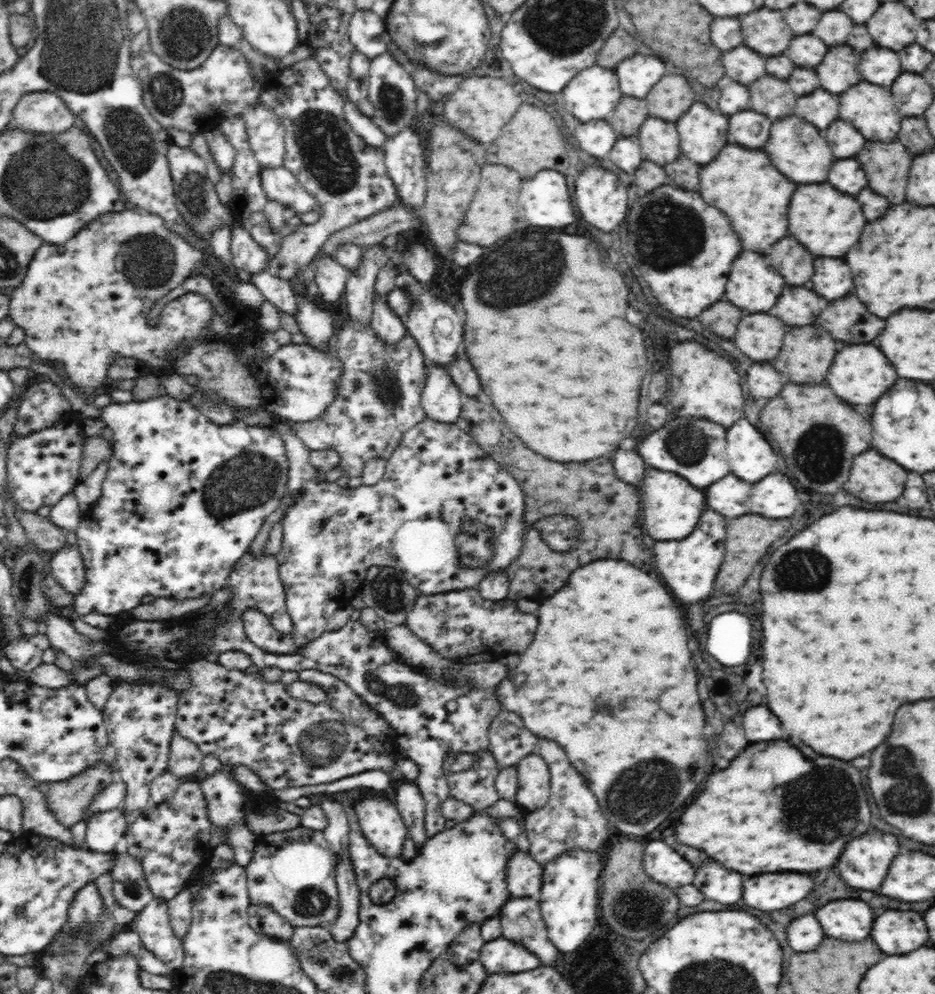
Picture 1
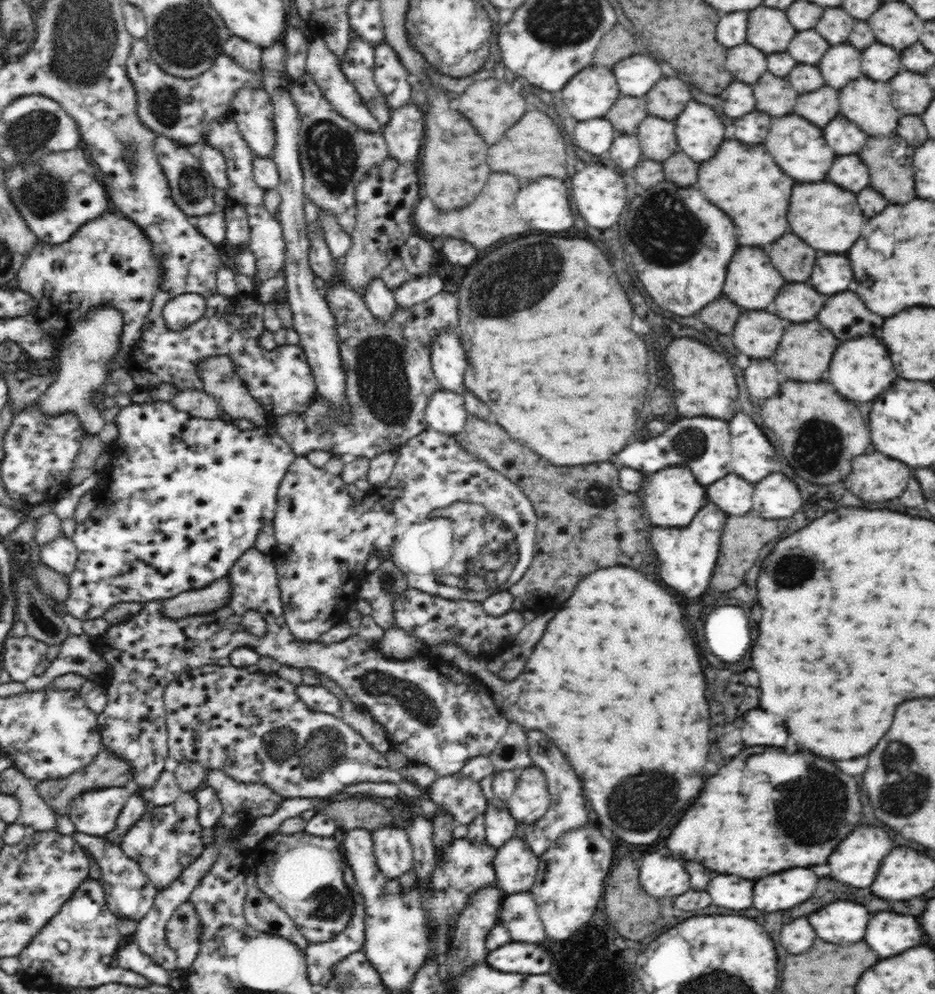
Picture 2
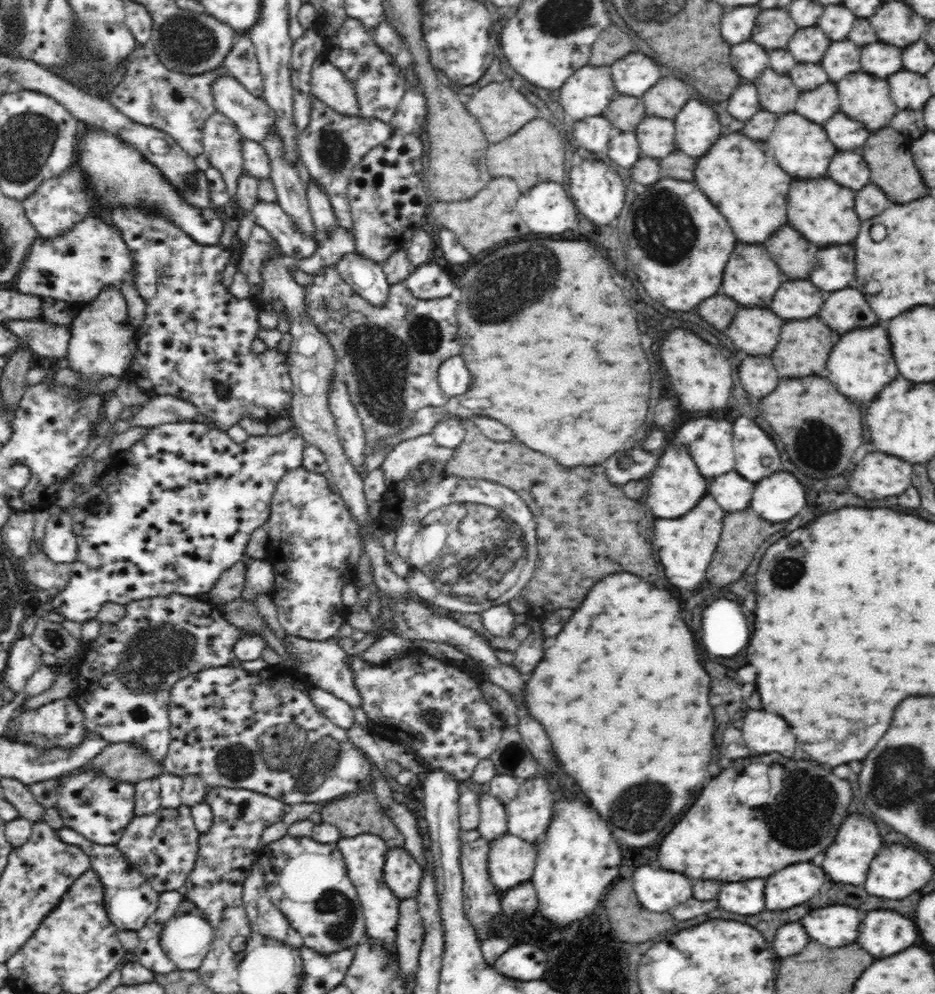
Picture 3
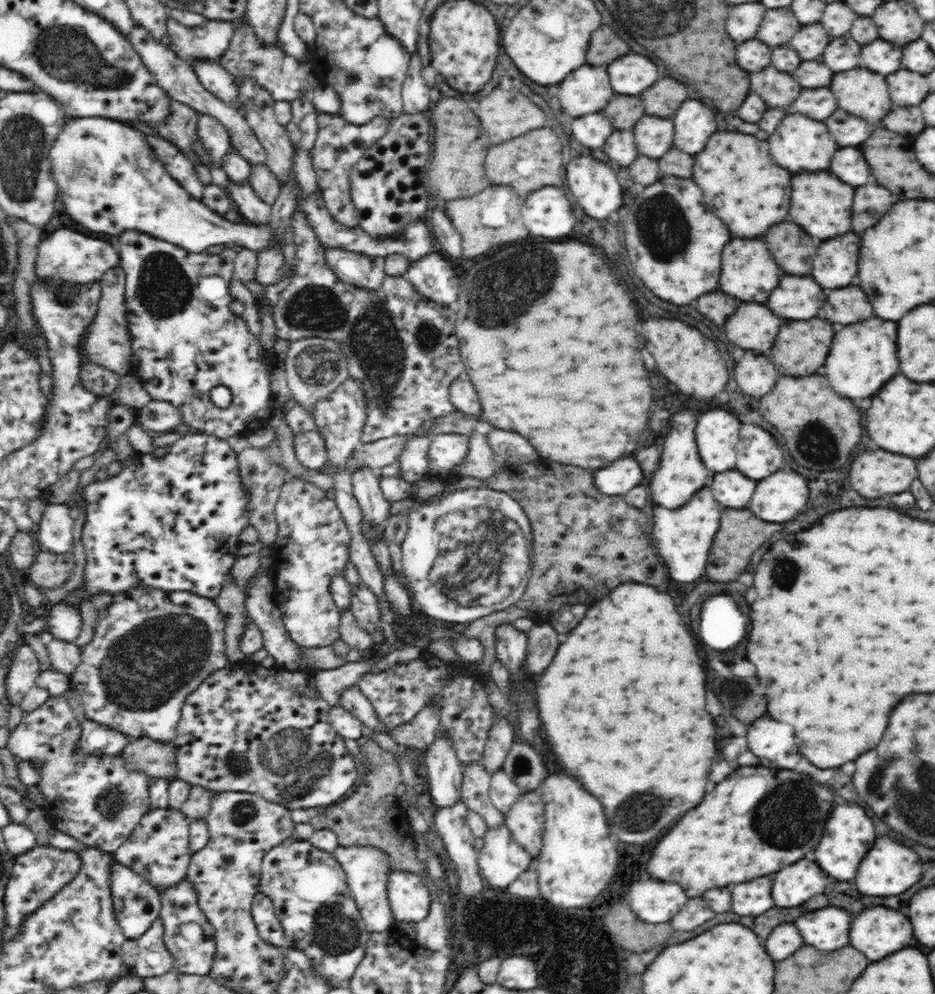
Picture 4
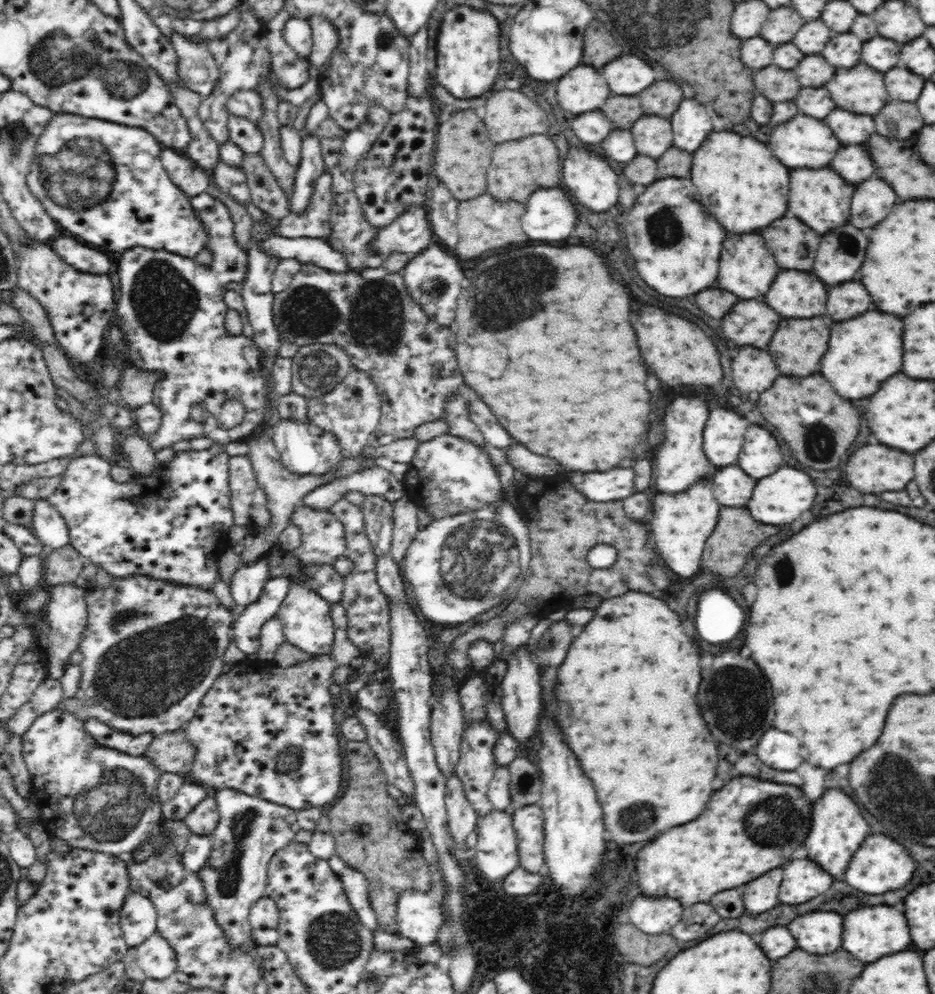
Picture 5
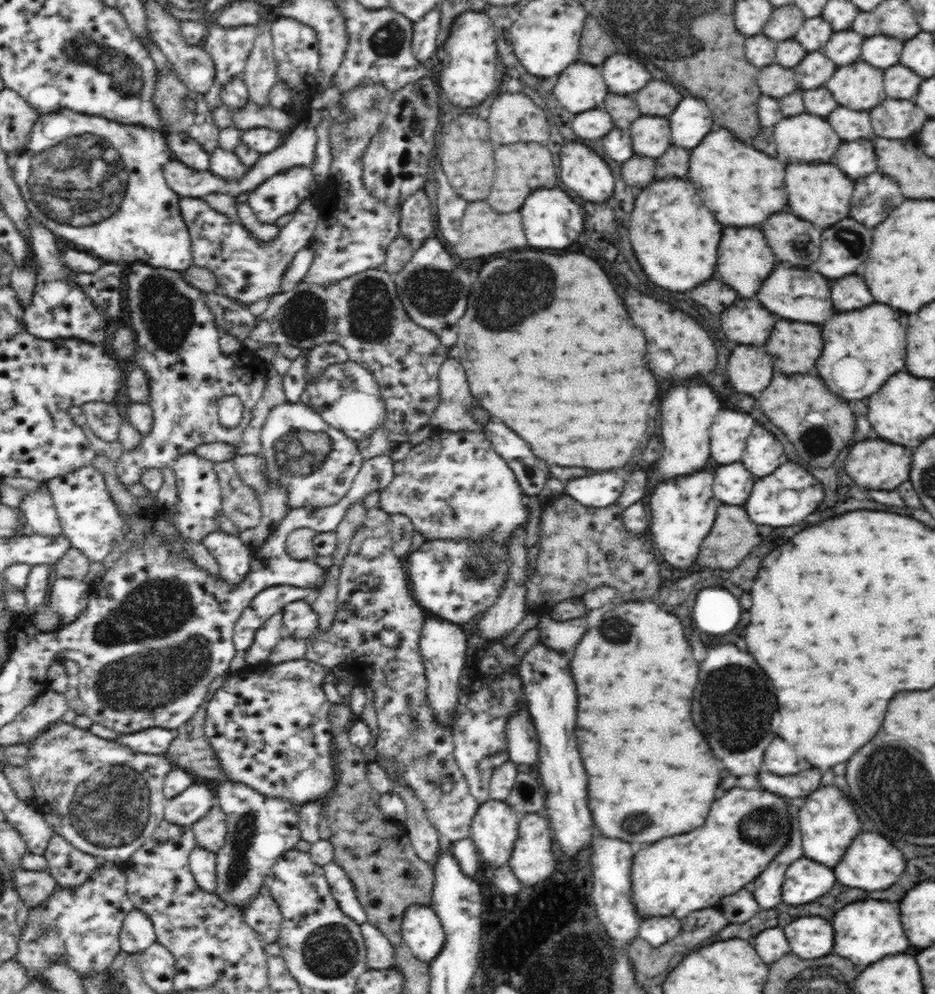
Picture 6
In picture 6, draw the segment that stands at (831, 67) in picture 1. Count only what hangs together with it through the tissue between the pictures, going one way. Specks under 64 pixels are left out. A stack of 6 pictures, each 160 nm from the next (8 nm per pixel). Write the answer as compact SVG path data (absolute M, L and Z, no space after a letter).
M844 30L844 32L834 32L828 44L824 46L824 54L838 66L852 64L860 58L860 48L862 48L864 36Z

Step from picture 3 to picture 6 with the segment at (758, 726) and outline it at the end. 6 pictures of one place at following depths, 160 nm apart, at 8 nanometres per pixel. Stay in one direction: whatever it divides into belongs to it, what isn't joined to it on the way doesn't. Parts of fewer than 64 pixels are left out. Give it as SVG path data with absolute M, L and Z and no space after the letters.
M782 738L772 740L768 750L764 752L762 764L766 766L764 770L772 774L780 774L780 776L802 772L808 766L808 762L800 758L800 752L794 752L794 746L790 746Z

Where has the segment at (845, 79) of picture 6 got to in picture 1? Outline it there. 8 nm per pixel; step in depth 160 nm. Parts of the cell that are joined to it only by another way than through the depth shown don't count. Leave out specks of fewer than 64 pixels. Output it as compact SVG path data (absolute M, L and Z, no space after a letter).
M860 82L848 88L840 98L840 118L852 122L868 140L896 138L900 130L900 114L890 90Z

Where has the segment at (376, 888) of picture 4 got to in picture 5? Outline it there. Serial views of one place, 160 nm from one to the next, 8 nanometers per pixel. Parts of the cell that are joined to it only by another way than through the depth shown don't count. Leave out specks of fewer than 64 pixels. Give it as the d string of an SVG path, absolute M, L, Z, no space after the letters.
M336 854L330 856L328 861L332 872L341 880L349 903L362 926L367 931L378 929L377 916L368 898L368 885L371 883L367 881L367 876L361 871L356 871L353 866L348 865Z

